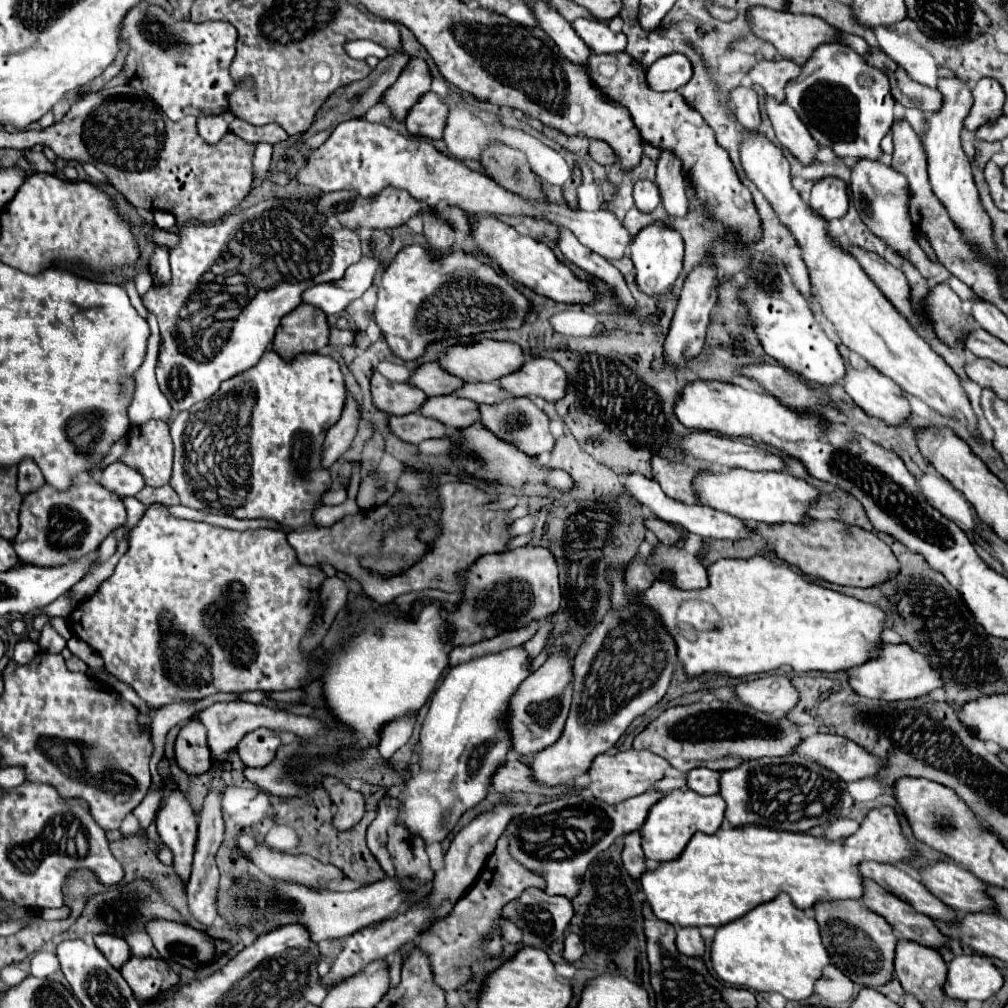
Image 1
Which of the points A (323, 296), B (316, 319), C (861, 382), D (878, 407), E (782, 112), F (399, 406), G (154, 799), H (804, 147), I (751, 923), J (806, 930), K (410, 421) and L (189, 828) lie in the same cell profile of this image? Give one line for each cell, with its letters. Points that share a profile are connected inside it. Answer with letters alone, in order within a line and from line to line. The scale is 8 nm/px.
A
B
C D
E H
F
G
I J
K
L

